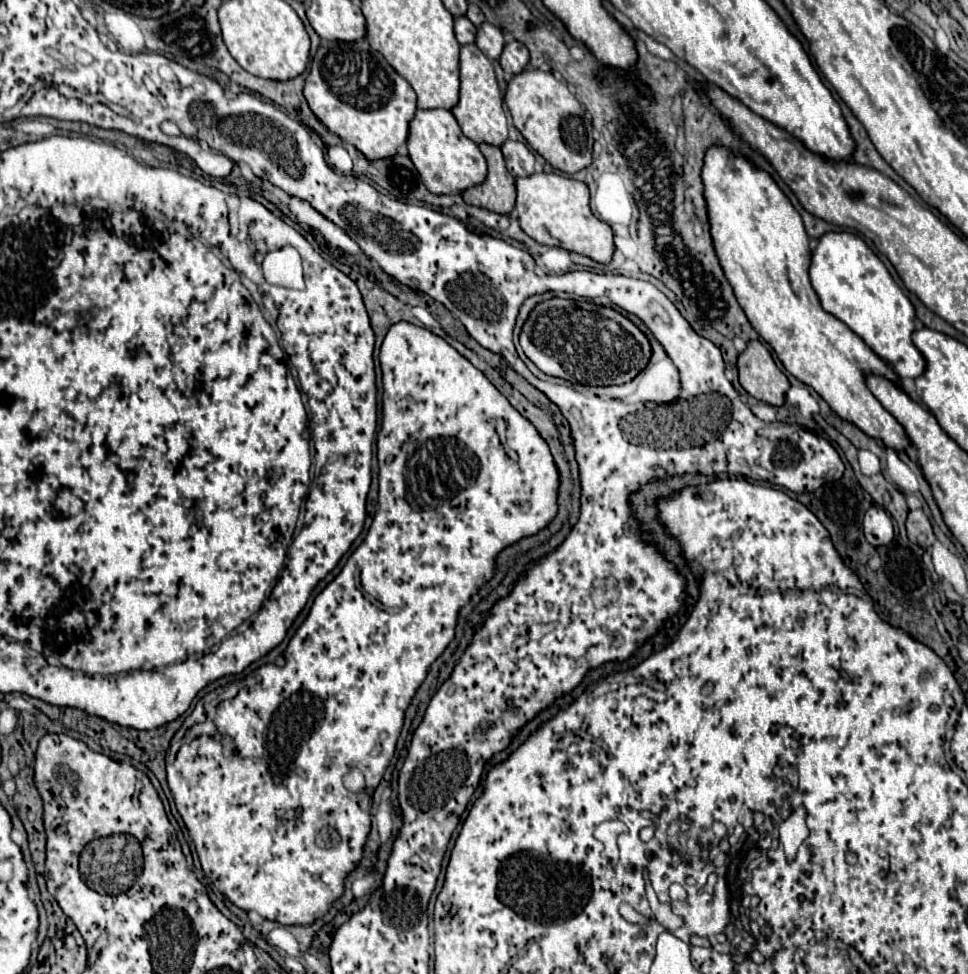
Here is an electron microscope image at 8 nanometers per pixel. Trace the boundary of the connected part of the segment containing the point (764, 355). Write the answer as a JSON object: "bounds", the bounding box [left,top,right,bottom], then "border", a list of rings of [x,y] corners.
{"bounds":[737,340,789,406],"border":[[[753,340],[737,362],[741,386],[757,400],[769,402],[771,406],[783,406],[785,394],[789,390],[787,376],[777,368],[771,352]]]}

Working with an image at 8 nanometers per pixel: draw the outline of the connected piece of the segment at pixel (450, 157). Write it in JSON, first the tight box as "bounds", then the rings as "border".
{"bounds":[409,110,487,194],"border":[[[417,110],[409,130],[409,158],[413,160],[423,184],[433,194],[461,194],[481,184],[487,176],[487,162],[475,142],[463,136],[455,116],[449,110]]]}

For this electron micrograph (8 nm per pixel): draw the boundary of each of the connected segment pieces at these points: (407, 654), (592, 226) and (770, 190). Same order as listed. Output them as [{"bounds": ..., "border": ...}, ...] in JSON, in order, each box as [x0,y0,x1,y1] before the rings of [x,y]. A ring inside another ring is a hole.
[{"bounds":[167,322,559,926],"border":[[[397,322],[397,324],[393,324],[393,326],[389,328],[389,332],[387,332],[387,336],[385,336],[385,340],[383,340],[383,344],[381,344],[379,362],[381,362],[381,372],[383,372],[383,422],[381,422],[381,430],[379,430],[376,435],[377,461],[379,467],[378,501],[377,512],[375,512],[373,524],[371,524],[371,528],[369,528],[369,532],[367,532],[363,544],[351,554],[351,558],[347,560],[347,564],[343,566],[343,570],[341,570],[341,572],[339,572],[339,574],[337,574],[337,576],[317,594],[317,598],[313,600],[313,606],[311,606],[311,610],[309,610],[309,614],[307,614],[307,620],[303,620],[303,624],[297,628],[297,632],[295,632],[293,638],[289,640],[287,650],[283,652],[285,664],[283,664],[283,666],[265,664],[265,666],[263,666],[261,682],[257,682],[257,684],[253,684],[253,686],[241,686],[239,692],[237,692],[233,698],[223,698],[223,696],[221,696],[227,688],[217,688],[215,692],[209,692],[205,698],[201,698],[201,700],[197,702],[195,710],[191,712],[191,716],[187,716],[185,722],[183,722],[183,726],[179,728],[177,736],[183,738],[183,744],[181,744],[177,756],[175,756],[173,766],[167,766],[167,782],[169,782],[171,794],[173,794],[175,806],[177,806],[179,814],[181,814],[181,818],[183,818],[187,830],[189,830],[189,836],[191,836],[191,840],[193,840],[193,844],[195,844],[195,850],[197,850],[197,856],[199,856],[199,860],[201,860],[201,868],[203,868],[207,880],[209,880],[221,894],[225,894],[235,906],[239,906],[241,910],[245,910],[245,912],[255,910],[255,912],[259,912],[263,918],[273,920],[273,922],[279,922],[279,924],[285,924],[285,926],[305,926],[305,924],[313,924],[315,918],[317,918],[317,914],[327,914],[329,908],[333,906],[333,902],[339,900],[339,898],[343,896],[345,878],[347,878],[347,876],[357,868],[357,864],[361,862],[363,846],[365,846],[367,836],[369,836],[369,830],[371,830],[371,794],[373,794],[373,790],[377,788],[377,784],[381,782],[383,772],[387,770],[387,766],[389,766],[389,762],[391,762],[391,758],[393,758],[393,754],[395,754],[395,744],[397,744],[397,738],[399,738],[401,728],[403,728],[405,710],[407,710],[409,702],[413,700],[417,688],[419,688],[419,686],[423,684],[423,680],[427,678],[427,672],[429,672],[431,664],[445,652],[445,648],[449,646],[449,642],[455,638],[455,626],[457,626],[459,610],[471,600],[473,594],[477,594],[477,590],[479,590],[483,584],[487,584],[487,582],[493,578],[493,574],[495,574],[495,560],[497,560],[499,552],[501,552],[503,548],[507,548],[507,546],[511,546],[511,544],[523,540],[523,538],[535,536],[539,530],[543,530],[545,526],[549,526],[551,520],[557,516],[557,508],[559,508],[559,504],[557,504],[557,496],[559,496],[559,470],[557,470],[557,464],[555,464],[555,460],[553,460],[553,456],[551,456],[549,444],[539,436],[537,428],[535,428],[527,418],[523,418],[523,416],[509,404],[509,400],[507,400],[507,398],[487,380],[487,376],[485,376],[483,372],[479,372],[465,356],[461,356],[445,338],[441,338],[441,336],[437,336],[437,334],[433,334],[433,332],[429,332],[427,328],[421,328],[421,326],[415,326],[415,324],[409,324],[409,322]],[[209,700],[213,700],[213,704],[215,704],[215,712],[213,712],[211,716],[207,716],[207,712],[205,712],[205,702],[209,702]],[[209,720],[211,720],[213,728],[207,726],[207,732],[205,732],[205,728],[201,728],[201,726],[203,726],[205,722],[209,722]],[[353,766],[359,766],[361,772],[363,772],[365,778],[367,778],[365,796],[363,796],[363,794],[351,794],[351,792],[343,786],[343,774],[345,774],[349,768],[353,768]]]},{"bounds":[515,174,615,264],"border":[[[533,174],[517,178],[517,208],[515,216],[527,236],[545,246],[559,246],[569,252],[583,254],[599,264],[609,264],[615,252],[613,230],[597,220],[589,208],[589,188],[585,182],[561,174]]]},{"bounds":[701,146,909,450],"border":[[[709,146],[703,158],[701,180],[703,180],[703,196],[707,202],[713,248],[717,252],[725,278],[729,280],[735,298],[743,308],[751,326],[759,332],[759,336],[767,344],[771,344],[781,364],[797,380],[811,386],[831,406],[833,412],[837,412],[843,420],[861,428],[865,434],[879,440],[879,444],[887,442],[887,446],[895,446],[895,450],[905,450],[909,440],[903,432],[903,426],[881,406],[881,402],[865,386],[867,374],[879,374],[897,382],[899,378],[877,354],[873,354],[873,350],[855,332],[851,332],[841,320],[837,320],[833,314],[821,308],[807,274],[811,262],[809,236],[803,228],[799,212],[793,208],[789,198],[771,178],[771,174],[753,166],[747,158],[739,156],[735,150],[727,146]]]}]

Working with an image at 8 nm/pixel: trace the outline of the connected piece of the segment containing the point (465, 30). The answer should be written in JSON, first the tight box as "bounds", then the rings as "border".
{"bounds":[455,16,477,46],"border":[[[465,16],[463,18],[455,18],[455,36],[457,36],[461,46],[473,44],[475,42],[475,34],[477,34],[477,28]]]}

